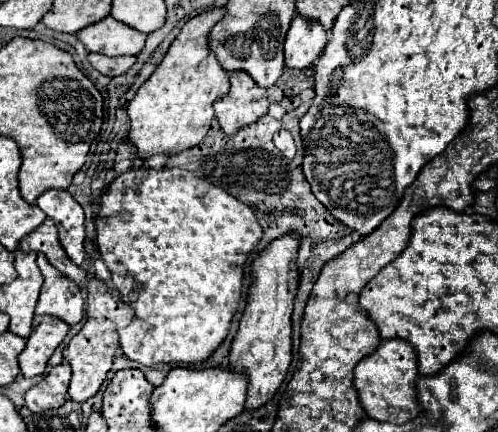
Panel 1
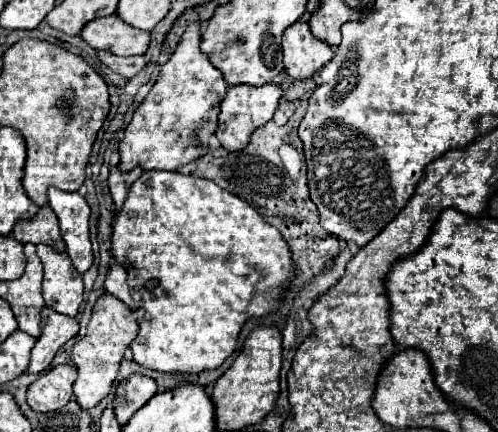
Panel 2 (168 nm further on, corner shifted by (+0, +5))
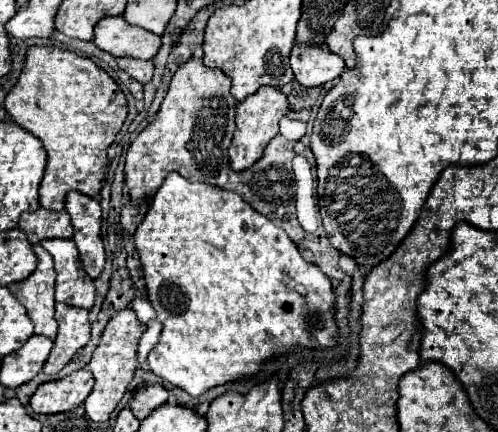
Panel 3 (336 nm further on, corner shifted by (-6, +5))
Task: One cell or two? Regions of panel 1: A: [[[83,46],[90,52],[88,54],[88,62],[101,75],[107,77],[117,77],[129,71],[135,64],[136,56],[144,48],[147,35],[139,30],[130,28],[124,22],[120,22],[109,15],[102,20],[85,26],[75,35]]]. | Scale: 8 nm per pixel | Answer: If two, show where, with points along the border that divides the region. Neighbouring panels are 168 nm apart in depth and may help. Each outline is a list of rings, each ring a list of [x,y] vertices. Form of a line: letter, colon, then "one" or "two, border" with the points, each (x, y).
A: two, border (90, 52), (104, 53), (110, 56), (122, 54), (133, 54), (135, 56)

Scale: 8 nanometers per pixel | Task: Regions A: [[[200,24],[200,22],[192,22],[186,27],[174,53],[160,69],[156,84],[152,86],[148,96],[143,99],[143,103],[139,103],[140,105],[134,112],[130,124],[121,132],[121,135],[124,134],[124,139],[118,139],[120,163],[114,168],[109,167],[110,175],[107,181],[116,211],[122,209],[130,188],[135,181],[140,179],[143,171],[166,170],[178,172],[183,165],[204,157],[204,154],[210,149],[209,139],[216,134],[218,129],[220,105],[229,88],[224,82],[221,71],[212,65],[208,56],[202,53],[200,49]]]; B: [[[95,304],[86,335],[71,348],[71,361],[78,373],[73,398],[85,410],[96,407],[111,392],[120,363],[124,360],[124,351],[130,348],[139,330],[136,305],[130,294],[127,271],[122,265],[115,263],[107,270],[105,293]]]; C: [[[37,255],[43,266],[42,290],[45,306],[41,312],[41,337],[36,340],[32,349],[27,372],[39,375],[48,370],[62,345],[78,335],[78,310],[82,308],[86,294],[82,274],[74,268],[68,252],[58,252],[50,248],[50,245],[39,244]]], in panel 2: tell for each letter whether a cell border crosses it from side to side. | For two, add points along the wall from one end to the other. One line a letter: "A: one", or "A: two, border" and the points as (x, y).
A: two, border (116, 166), (123, 171), (131, 170), (134, 167), (140, 167), (143, 170)
B: two, border (105, 292), (108, 291), (119, 298), (134, 312)
C: two, border (44, 306), (50, 306), (70, 317), (77, 317)

